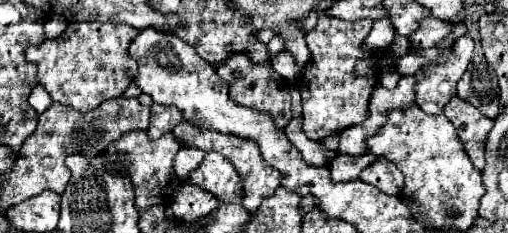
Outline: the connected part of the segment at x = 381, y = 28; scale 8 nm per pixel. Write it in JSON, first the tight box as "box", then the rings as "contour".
{"box":[364,17,394,51],"contour":[[[388,17],[378,19],[372,27],[372,31],[368,33],[366,41],[364,41],[364,49],[382,51],[392,43],[392,39],[394,39],[394,27],[390,25],[390,19]]]}

